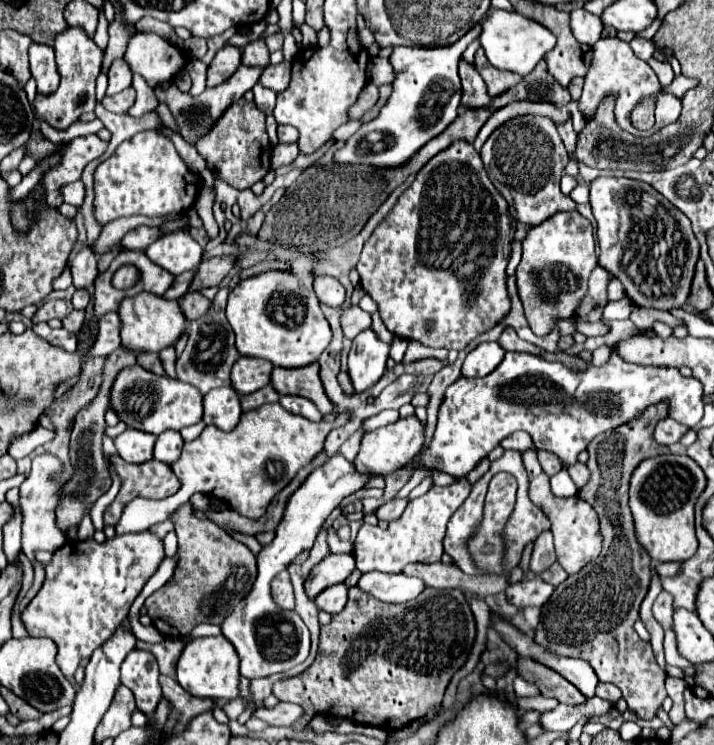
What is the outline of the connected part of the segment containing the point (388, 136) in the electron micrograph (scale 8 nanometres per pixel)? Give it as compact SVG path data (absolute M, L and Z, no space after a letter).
M481 22L471 28L463 38L443 48L407 48L397 46L391 54L395 68L393 94L381 108L379 116L359 128L343 148L335 152L337 162L367 162L369 166L401 166L423 144L439 136L457 116L461 100L461 82L457 66L465 48L481 34Z

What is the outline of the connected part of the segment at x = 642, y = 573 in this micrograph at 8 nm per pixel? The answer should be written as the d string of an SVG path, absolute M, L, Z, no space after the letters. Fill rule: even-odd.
M663 400L655 406L649 406L647 410L643 410L643 414L611 432L599 434L591 444L589 444L589 460L587 460L587 468L591 472L589 482L577 492L579 498L583 498L587 504L591 504L599 516L599 528L601 528L601 536L603 536L603 550L601 554L589 562L587 566L583 566L577 574L567 576L565 582L561 582L555 592L551 594L551 598L543 604L541 610L541 622L535 628L535 642L543 648L555 650L557 656L569 656L569 658L581 658L585 662L591 664L591 668L595 670L597 678L601 682L611 682L615 684L621 692L625 702L629 704L629 710L633 710L639 718L653 718L657 708L661 706L661 702L665 700L667 692L665 692L665 672L657 666L655 656L651 652L651 644L643 642L637 632L633 630L633 624L639 616L639 606L649 590L649 582L651 582L651 558L649 554L639 546L637 538L635 538L635 530L633 530L633 518L627 506L627 490L629 490L629 478L633 474L633 470L637 468L639 462L643 462L645 458L651 456L659 456L659 454L667 454L669 448L661 446L655 442L653 438L653 430L657 426L659 420L667 418L669 414L669 404Z

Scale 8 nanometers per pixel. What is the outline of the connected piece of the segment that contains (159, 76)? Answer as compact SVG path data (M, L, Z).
M135 32L131 36L125 60L151 88L173 80L173 76L187 64L185 54L179 48L169 46L167 40L149 32Z

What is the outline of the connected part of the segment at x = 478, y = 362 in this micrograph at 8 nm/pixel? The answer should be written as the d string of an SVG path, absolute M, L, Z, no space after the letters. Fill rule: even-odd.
M485 342L479 344L475 350L471 350L463 362L461 374L463 376L487 376L491 374L503 360L505 350L497 342Z

